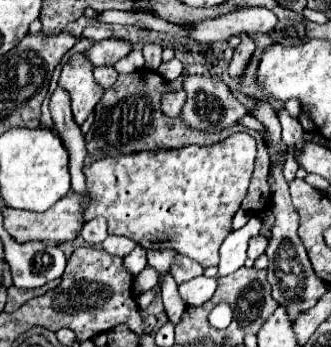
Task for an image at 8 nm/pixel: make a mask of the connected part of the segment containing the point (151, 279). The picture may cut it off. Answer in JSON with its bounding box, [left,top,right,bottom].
[137,266,159,292]

